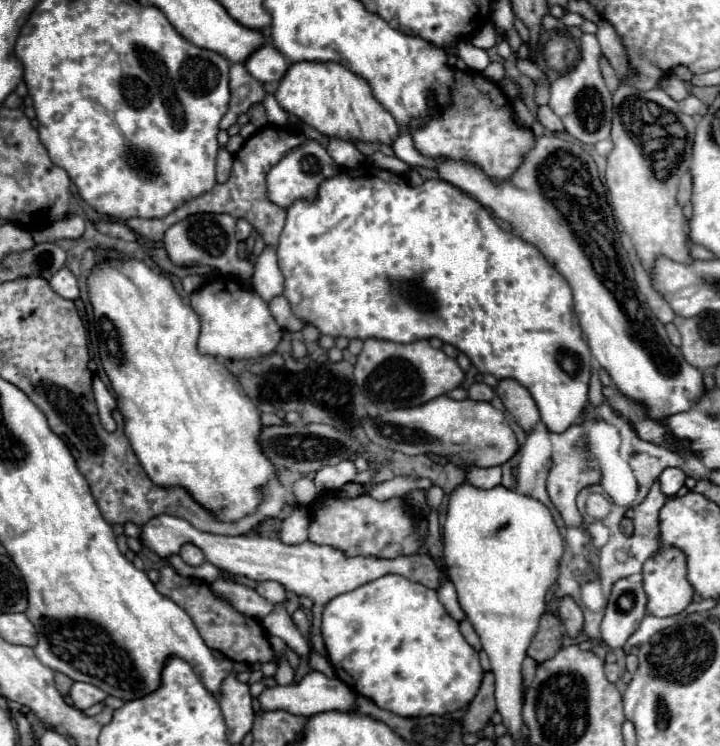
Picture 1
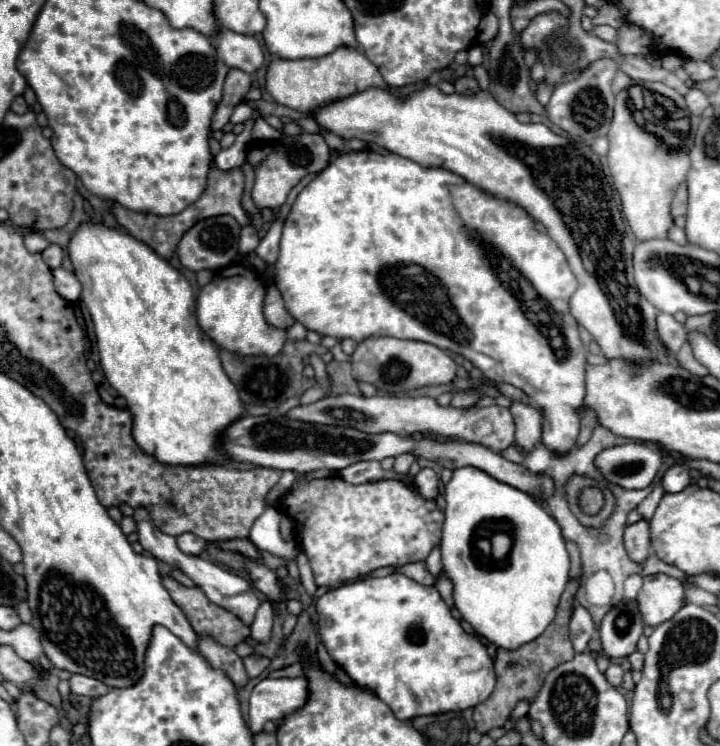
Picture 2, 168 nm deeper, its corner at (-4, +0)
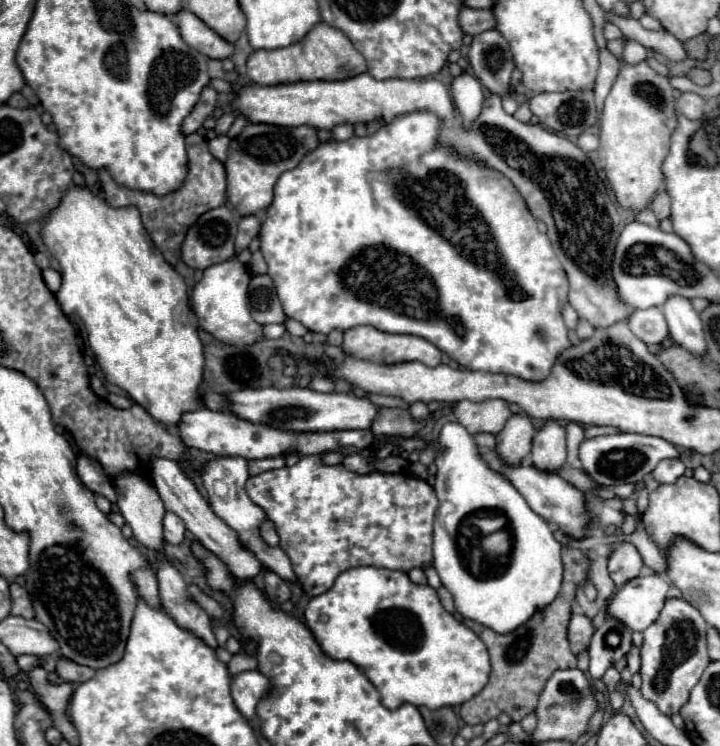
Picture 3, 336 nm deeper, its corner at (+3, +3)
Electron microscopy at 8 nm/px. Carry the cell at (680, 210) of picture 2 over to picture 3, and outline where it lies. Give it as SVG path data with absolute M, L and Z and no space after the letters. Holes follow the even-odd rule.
M662 190L660 194L656 194L656 198L652 200L650 208L652 208L652 212L656 214L656 218L658 218L658 220L664 220L664 218L668 218L668 216L670 216L670 198L666 196L666 192L664 192L664 190Z

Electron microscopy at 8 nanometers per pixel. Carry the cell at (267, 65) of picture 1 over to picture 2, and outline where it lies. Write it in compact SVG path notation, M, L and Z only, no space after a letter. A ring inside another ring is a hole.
M223 29L215 37L215 43L217 43L217 53L221 55L227 67L235 67L245 73L253 73L261 69L265 63L263 45L253 35L241 35L241 33Z

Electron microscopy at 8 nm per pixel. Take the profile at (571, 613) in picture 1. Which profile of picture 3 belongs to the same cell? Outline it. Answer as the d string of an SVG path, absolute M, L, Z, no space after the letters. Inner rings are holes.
M574 614L570 618L570 628L568 628L568 640L570 640L570 648L574 654L580 654L588 648L590 638L594 634L594 628L590 624L590 618L584 614Z

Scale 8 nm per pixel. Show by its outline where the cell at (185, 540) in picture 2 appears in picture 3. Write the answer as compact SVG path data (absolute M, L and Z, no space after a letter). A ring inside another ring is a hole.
M166 512L166 514L164 514L162 526L164 526L164 540L166 540L166 542L170 542L170 544L180 544L180 542L184 540L186 526L182 524L182 520L180 520L174 512Z

